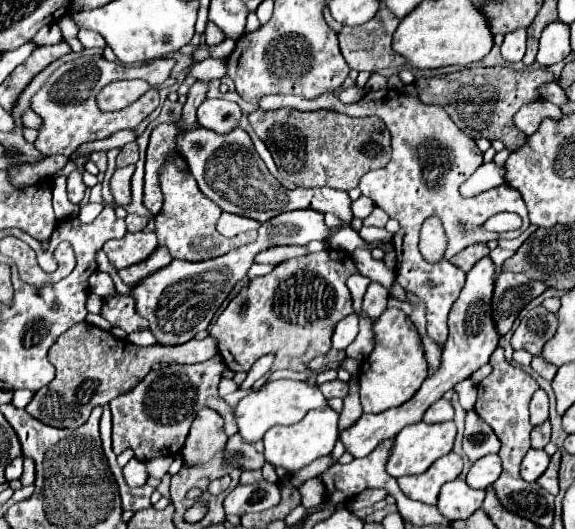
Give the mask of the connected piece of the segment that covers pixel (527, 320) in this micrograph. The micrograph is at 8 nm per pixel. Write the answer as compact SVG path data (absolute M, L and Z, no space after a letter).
M536 306L524 314L512 336L514 350L528 350L532 356L542 352L542 346L556 334L558 316L544 306Z

